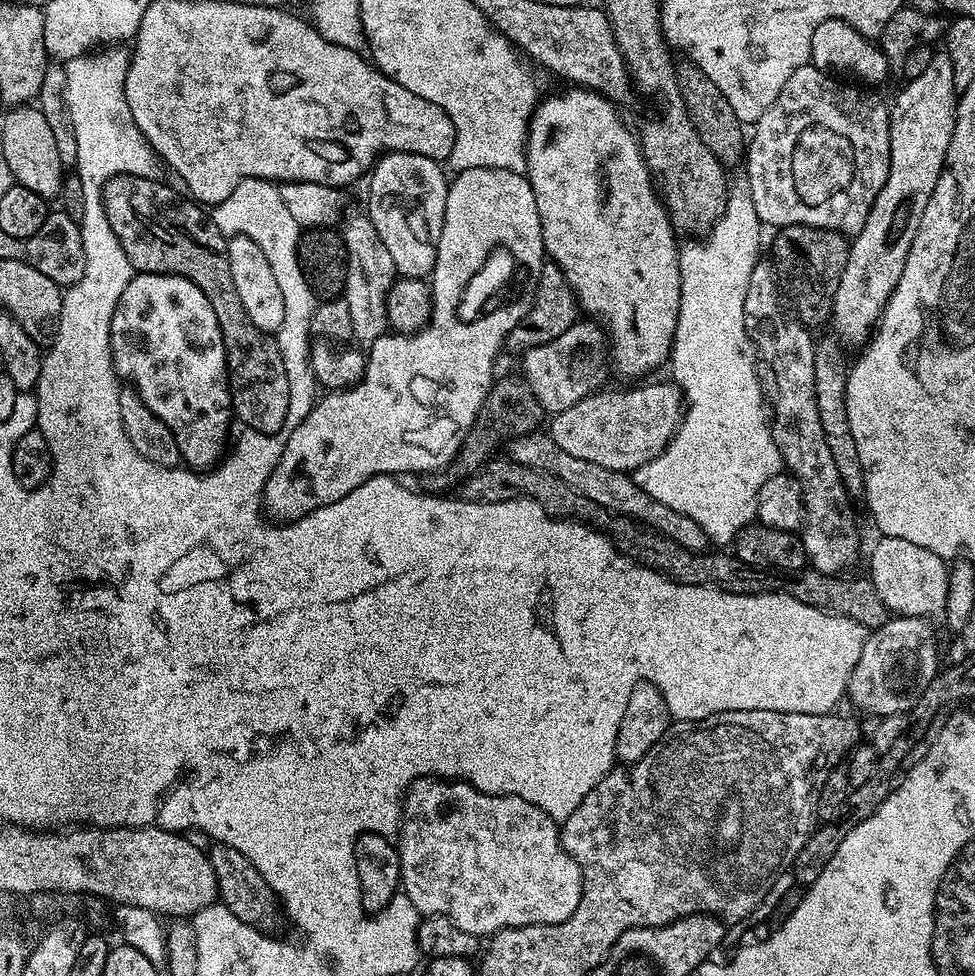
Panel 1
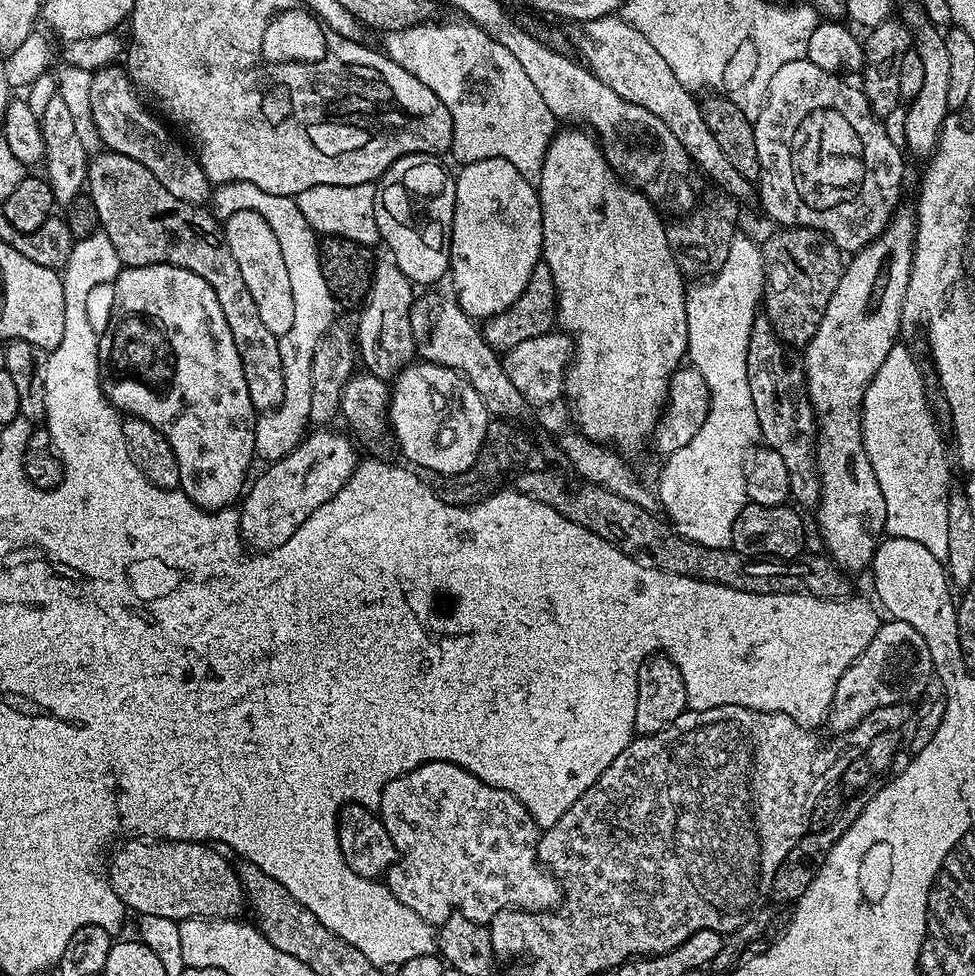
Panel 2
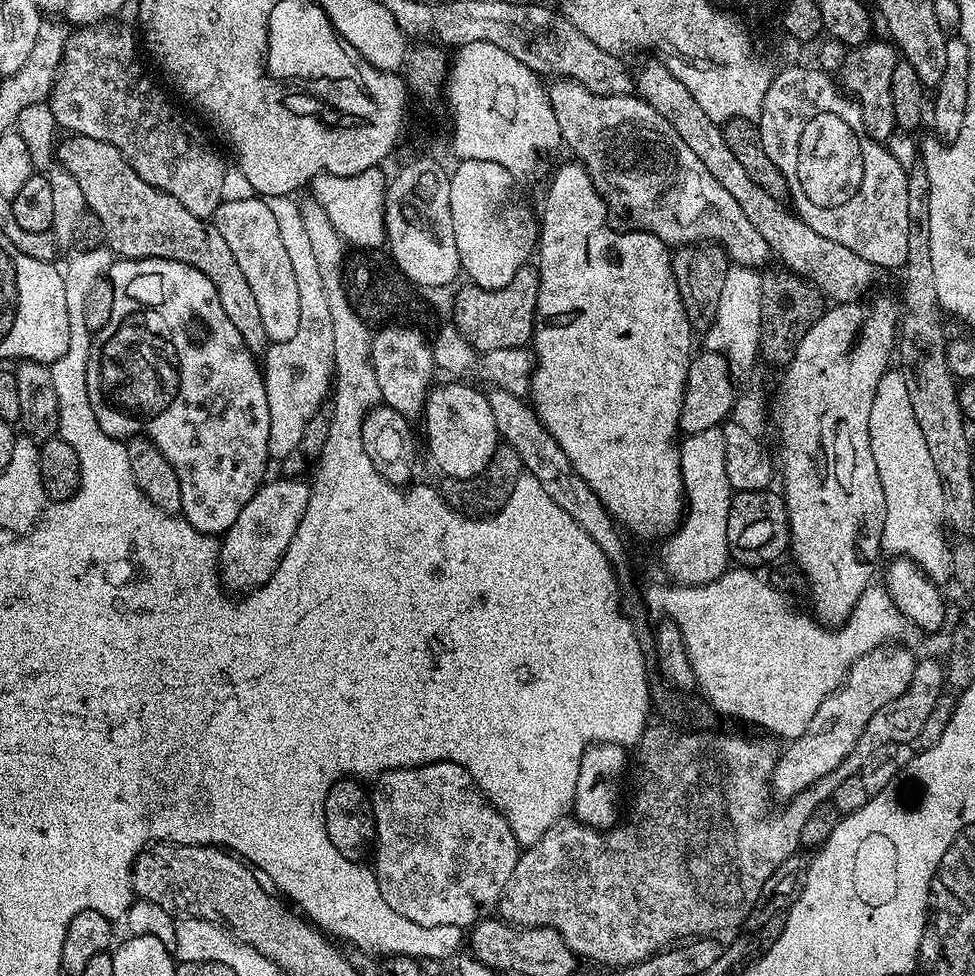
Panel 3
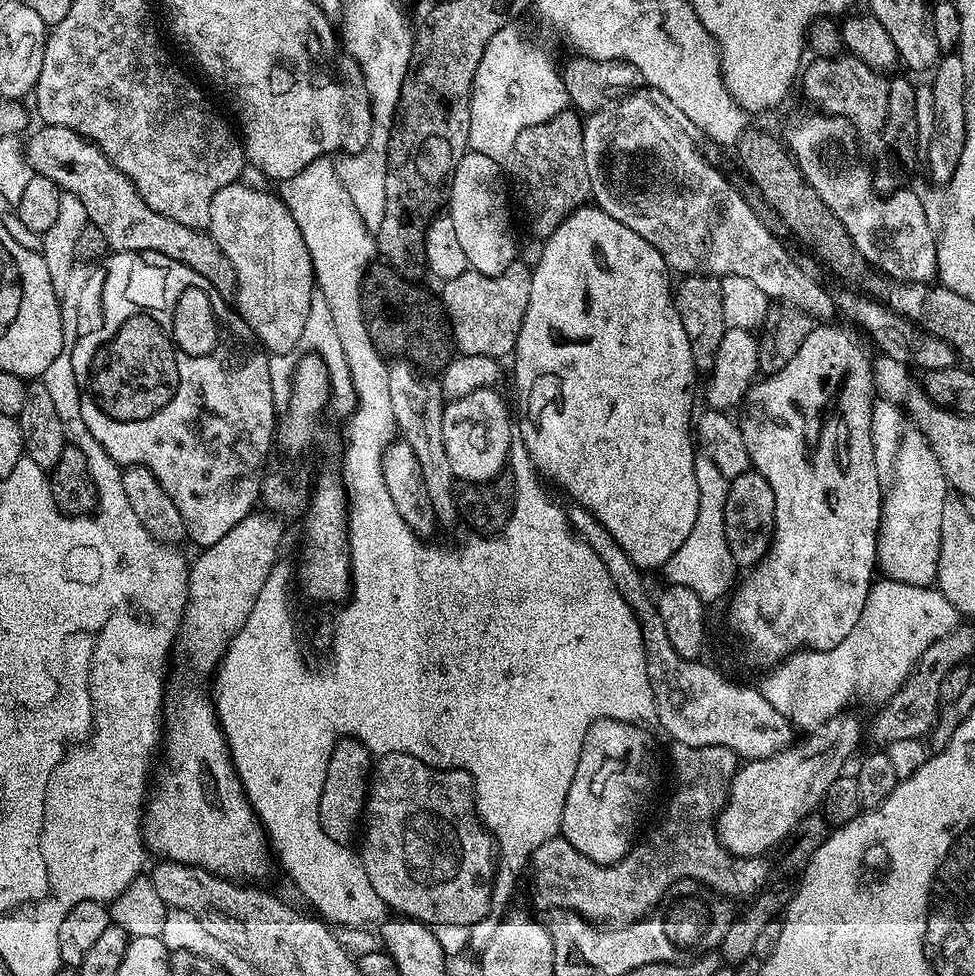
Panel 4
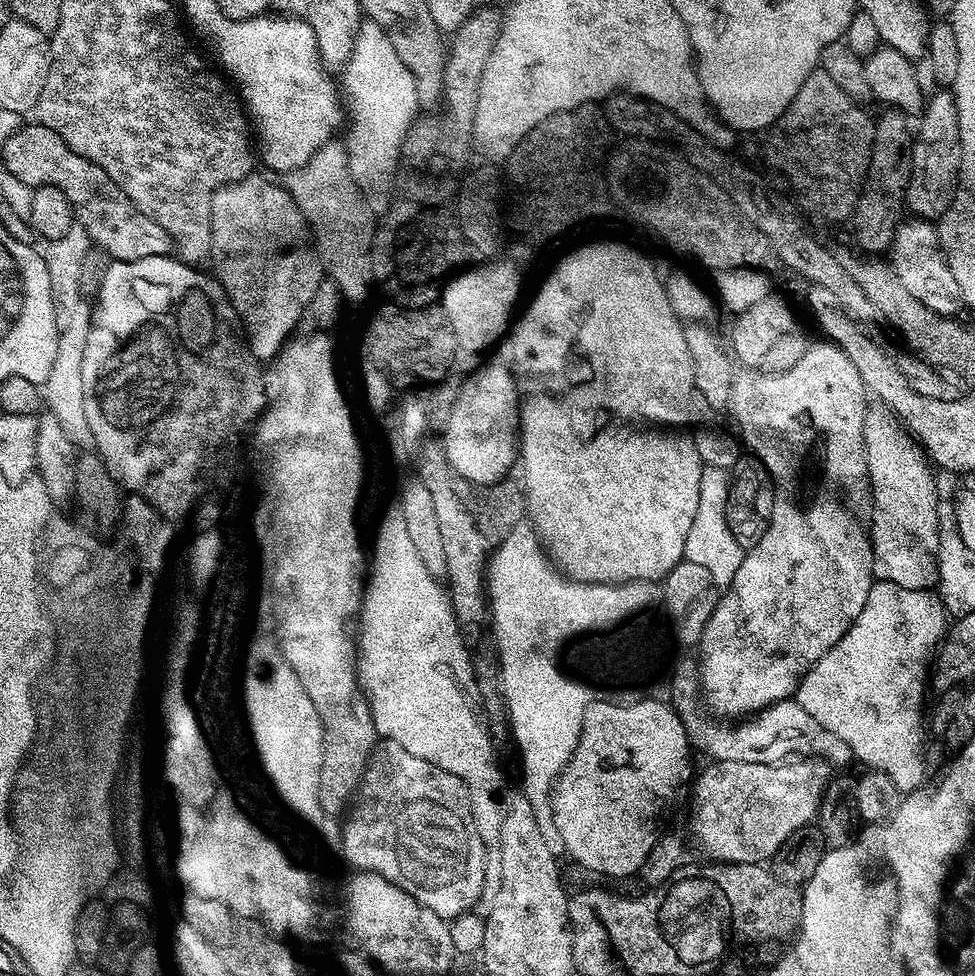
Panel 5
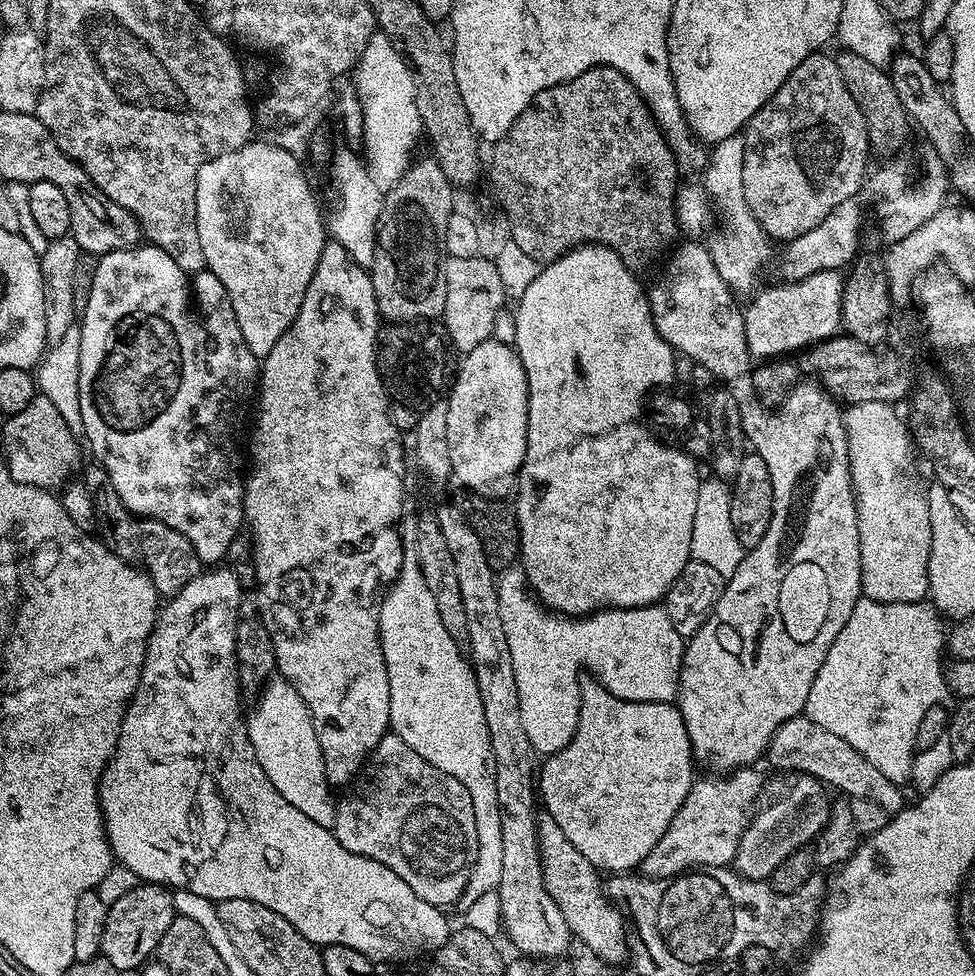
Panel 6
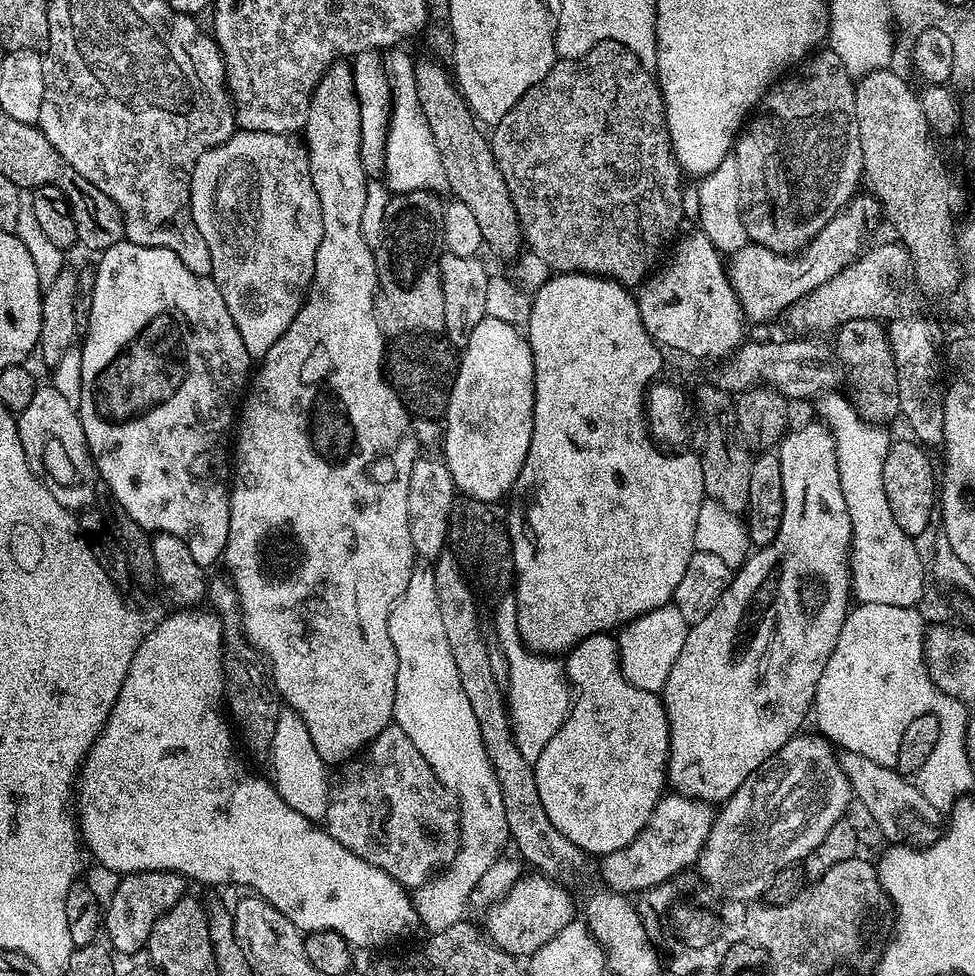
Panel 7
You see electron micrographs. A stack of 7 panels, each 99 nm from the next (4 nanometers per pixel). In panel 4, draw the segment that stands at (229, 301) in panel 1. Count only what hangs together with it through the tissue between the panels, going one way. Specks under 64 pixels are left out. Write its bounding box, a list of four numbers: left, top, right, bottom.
[24,124,236,301]

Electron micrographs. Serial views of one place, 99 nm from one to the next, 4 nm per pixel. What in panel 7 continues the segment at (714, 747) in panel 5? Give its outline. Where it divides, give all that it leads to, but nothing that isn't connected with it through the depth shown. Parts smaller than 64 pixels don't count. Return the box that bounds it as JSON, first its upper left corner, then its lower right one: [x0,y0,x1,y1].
[838,750,941,848]

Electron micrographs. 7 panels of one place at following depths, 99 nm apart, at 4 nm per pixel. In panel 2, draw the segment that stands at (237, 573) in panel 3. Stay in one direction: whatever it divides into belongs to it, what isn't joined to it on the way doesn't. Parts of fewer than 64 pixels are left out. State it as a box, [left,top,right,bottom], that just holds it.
[238,431,358,553]

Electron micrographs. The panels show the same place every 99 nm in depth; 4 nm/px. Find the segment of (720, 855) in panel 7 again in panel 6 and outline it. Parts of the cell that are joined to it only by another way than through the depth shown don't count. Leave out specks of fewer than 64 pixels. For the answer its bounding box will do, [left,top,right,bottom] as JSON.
[735,775,829,880]

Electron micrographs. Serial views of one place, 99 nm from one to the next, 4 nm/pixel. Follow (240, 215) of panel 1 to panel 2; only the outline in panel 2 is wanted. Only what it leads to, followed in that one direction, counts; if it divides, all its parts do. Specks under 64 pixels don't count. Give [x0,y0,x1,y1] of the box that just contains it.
[210,180,338,328]

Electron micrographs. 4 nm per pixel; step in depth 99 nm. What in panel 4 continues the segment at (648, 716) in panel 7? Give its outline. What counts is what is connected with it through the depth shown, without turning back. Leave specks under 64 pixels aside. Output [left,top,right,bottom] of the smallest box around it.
[560,718,652,864]

